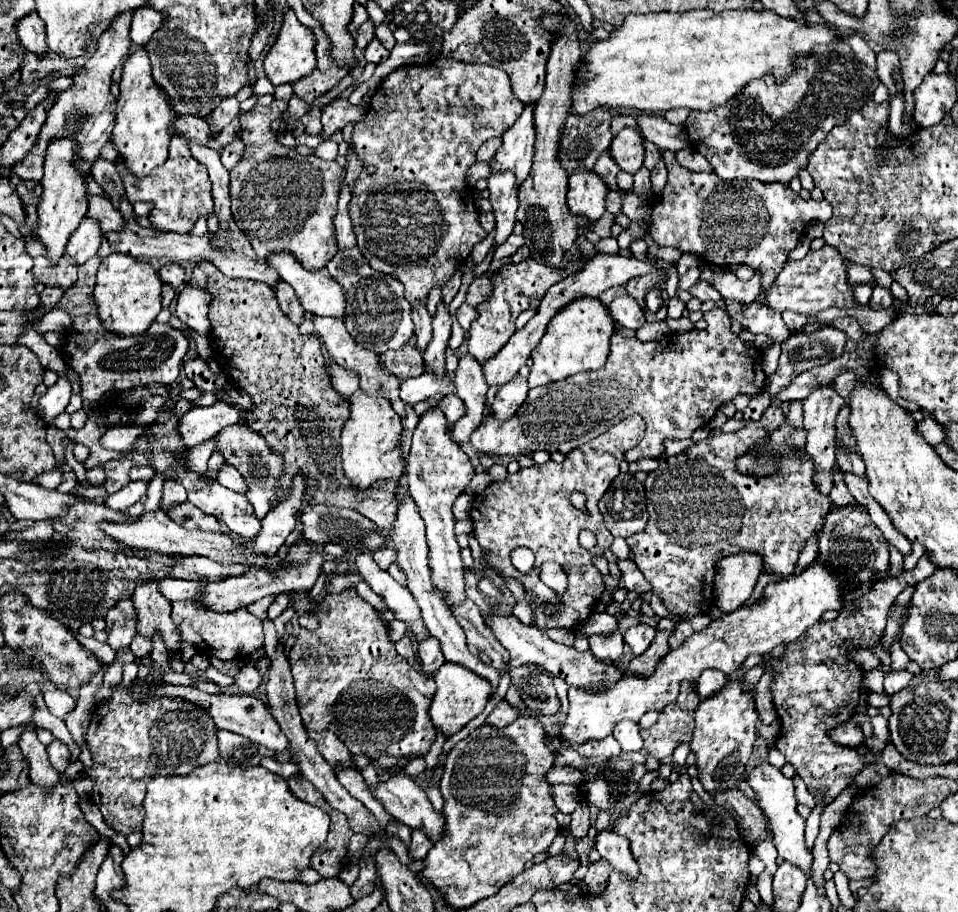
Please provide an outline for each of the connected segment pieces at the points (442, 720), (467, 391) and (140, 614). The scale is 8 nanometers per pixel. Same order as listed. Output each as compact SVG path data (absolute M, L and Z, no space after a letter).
M445 662L435 674L435 684L437 684L437 692L433 696L429 716L431 716L433 724L445 736L451 736L451 734L459 732L469 720L479 716L485 710L485 704L491 698L489 680L481 680L481 676L477 676L475 672L469 672L469 668L461 668L457 664Z
M465 354L459 360L459 368L453 376L453 386L455 386L455 394L465 402L467 412L465 416L461 416L461 420L457 420L457 424L451 426L451 438L463 448L469 442L471 432L479 426L483 418L485 394L489 388L483 378L481 364L473 356Z
M147 580L145 584L139 584L131 596L135 608L137 608L137 632L145 638L155 636L155 632L161 634L167 648L171 648L171 666L175 672L181 672L183 662L177 658L179 652L179 634L177 626L171 620L171 602L159 592L159 580Z

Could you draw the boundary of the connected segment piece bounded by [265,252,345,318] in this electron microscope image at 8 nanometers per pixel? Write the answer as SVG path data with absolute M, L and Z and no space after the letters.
M271 252L265 262L277 270L281 280L293 286L305 310L317 316L343 318L345 294L325 268L309 272L297 264L297 258L291 252Z

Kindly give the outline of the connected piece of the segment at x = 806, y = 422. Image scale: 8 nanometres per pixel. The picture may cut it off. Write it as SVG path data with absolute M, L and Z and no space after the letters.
M825 384L825 386L817 386L815 390L811 390L811 394L803 400L803 410L805 410L805 418L803 418L803 426L809 428L809 436L807 436L807 454L811 456L813 464L815 464L815 482L819 486L819 490L823 494L829 494L833 478L831 478L831 470L835 466L835 418L839 408L845 404L845 400L837 394L837 390L833 388L833 384Z

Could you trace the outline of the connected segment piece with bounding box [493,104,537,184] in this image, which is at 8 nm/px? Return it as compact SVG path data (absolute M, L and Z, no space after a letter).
M527 104L519 120L503 134L503 146L493 156L493 172L513 170L517 184L529 176L533 164L533 144L537 134L533 132L533 104Z

